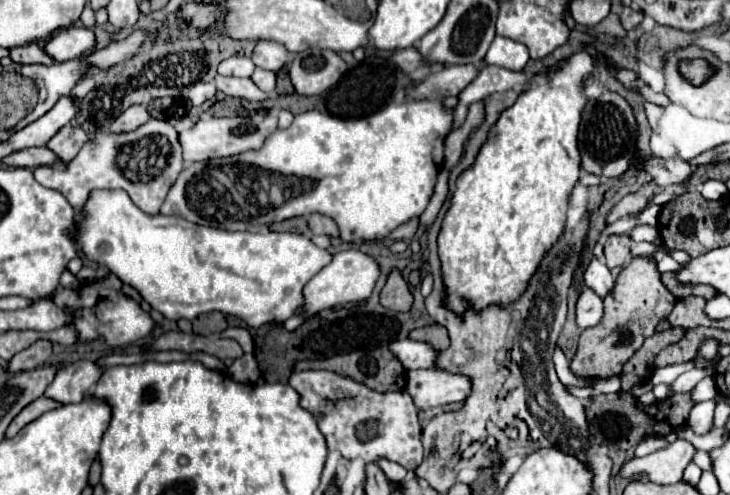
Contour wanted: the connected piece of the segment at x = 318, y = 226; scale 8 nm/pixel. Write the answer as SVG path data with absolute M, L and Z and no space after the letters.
M313 213L313 215L307 217L307 223L309 223L309 229L311 229L315 235L319 235L319 233L325 233L325 235L331 235L331 237L339 235L337 225L335 225L333 219L329 219L327 215Z

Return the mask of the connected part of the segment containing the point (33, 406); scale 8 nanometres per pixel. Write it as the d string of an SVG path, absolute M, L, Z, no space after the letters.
M39 397L39 399L35 399L33 403L29 403L29 405L13 419L13 423L11 423L9 429L7 429L7 437L15 437L27 423L31 423L31 421L37 419L37 417L41 417L45 411L57 409L59 405L63 405L63 403L57 403L55 399L49 399L49 397Z

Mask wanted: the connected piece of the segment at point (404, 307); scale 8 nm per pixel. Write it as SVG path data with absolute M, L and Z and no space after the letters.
M395 269L389 279L387 285L381 291L381 305L393 311L409 311L413 303L413 295L405 283L405 279L401 277L401 273Z

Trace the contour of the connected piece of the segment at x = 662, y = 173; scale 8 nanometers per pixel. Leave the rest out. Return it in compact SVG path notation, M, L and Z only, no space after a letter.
M649 159L647 171L651 171L653 181L661 187L685 183L693 175L693 167L683 159Z

